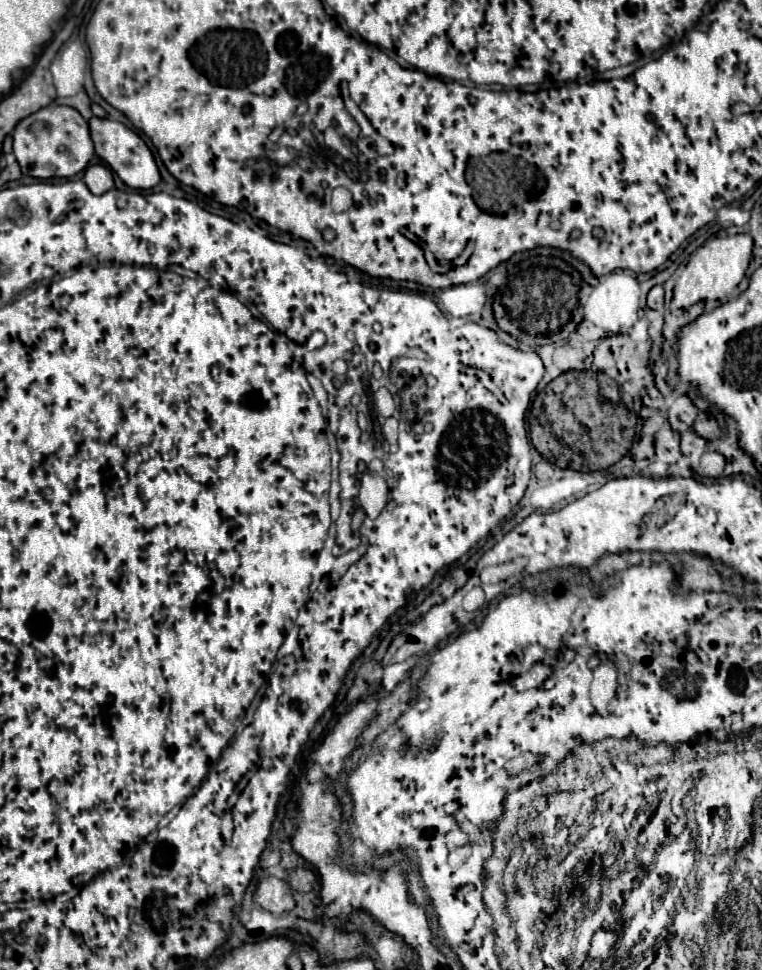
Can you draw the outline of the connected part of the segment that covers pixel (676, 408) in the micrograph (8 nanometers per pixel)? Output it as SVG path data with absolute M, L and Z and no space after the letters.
M679 395L673 403L673 407L669 409L669 415L667 415L669 425L675 433L683 433L683 431L691 429L695 417L697 417L697 409L687 395Z

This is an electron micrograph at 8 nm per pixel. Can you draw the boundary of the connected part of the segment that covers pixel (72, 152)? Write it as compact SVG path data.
M47 105L15 127L13 153L25 175L39 179L73 177L87 167L83 163L89 163L93 159L93 139L89 131L89 121L73 107Z

